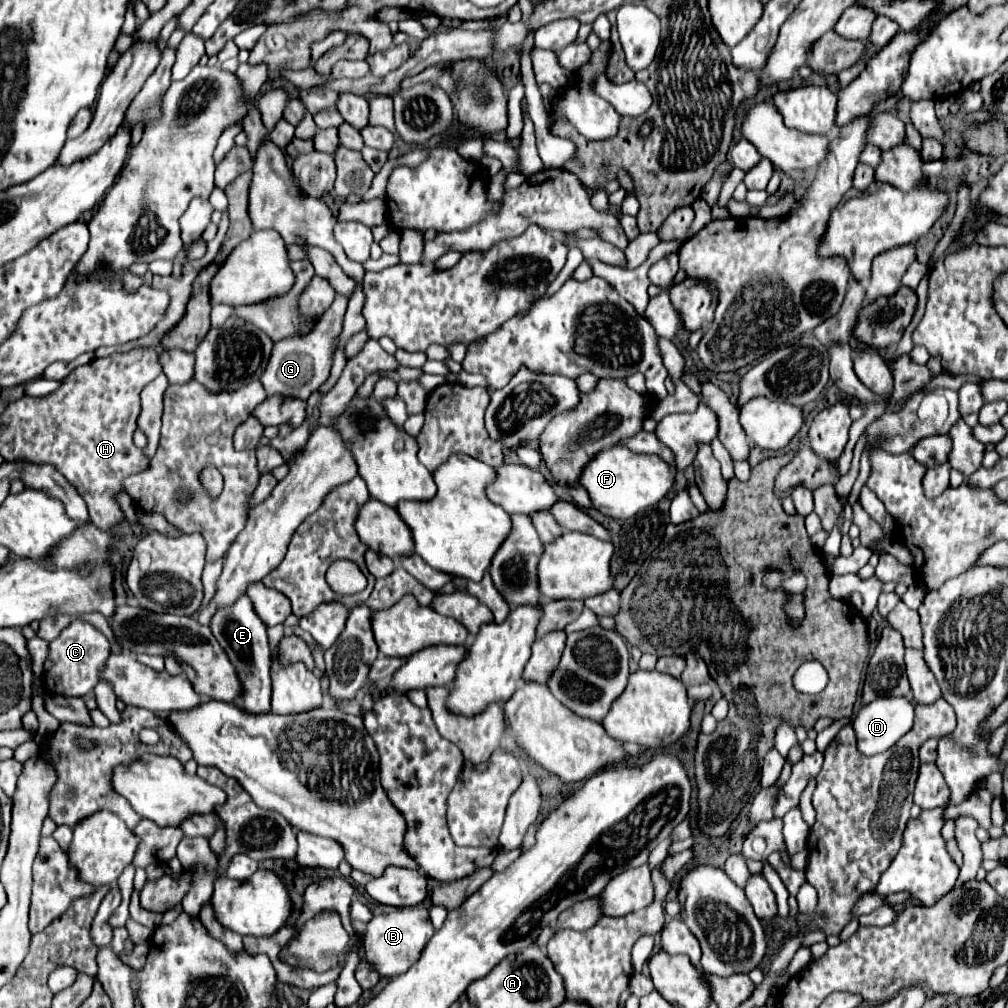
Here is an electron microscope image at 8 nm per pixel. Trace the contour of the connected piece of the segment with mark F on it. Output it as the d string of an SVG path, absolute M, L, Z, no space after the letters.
M618 445L598 453L596 459L592 459L582 471L580 483L590 493L594 507L602 515L608 515L612 519L630 519L668 497L674 487L674 477L676 475L670 465L664 463L658 455L642 457L638 453L632 453L628 447Z

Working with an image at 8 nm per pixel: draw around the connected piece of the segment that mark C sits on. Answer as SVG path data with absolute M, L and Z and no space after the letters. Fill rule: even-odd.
M74 619L58 639L50 643L50 653L44 663L44 689L52 695L64 697L84 697L98 683L98 671L104 667L106 657L110 655L108 639L88 621Z

